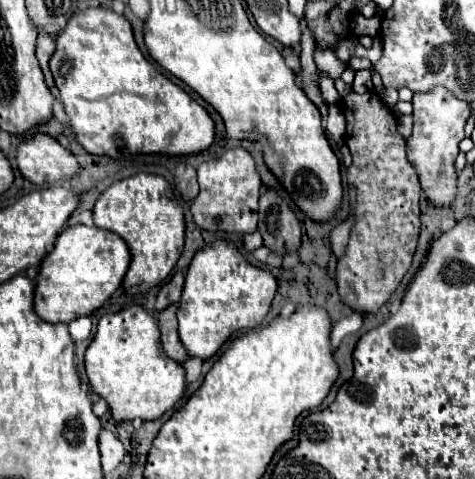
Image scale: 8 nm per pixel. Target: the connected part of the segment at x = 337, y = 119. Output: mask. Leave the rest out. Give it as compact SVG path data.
M325 101L325 105L329 107L329 117L327 117L327 131L333 135L335 143L343 143L343 135L345 135L345 117L341 113L339 105L331 105Z

